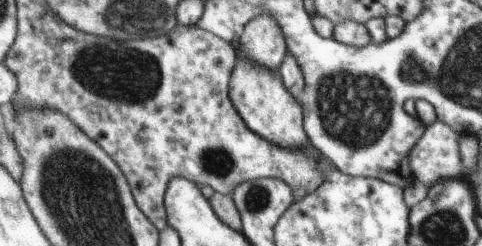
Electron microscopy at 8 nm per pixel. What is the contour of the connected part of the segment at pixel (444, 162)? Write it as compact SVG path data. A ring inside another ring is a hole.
M440 120L426 125L408 154L413 179L429 188L439 179L463 176L465 169L459 163L457 147L459 135Z

